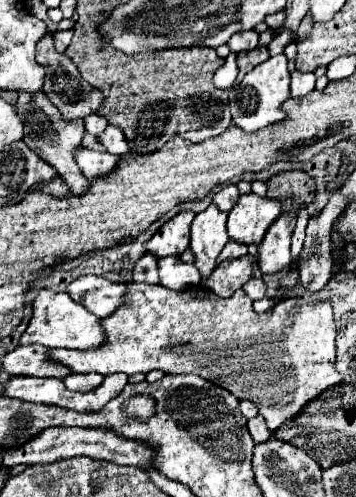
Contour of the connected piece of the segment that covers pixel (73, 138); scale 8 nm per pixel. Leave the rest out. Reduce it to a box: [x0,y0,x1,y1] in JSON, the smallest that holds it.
[16,92,88,194]

